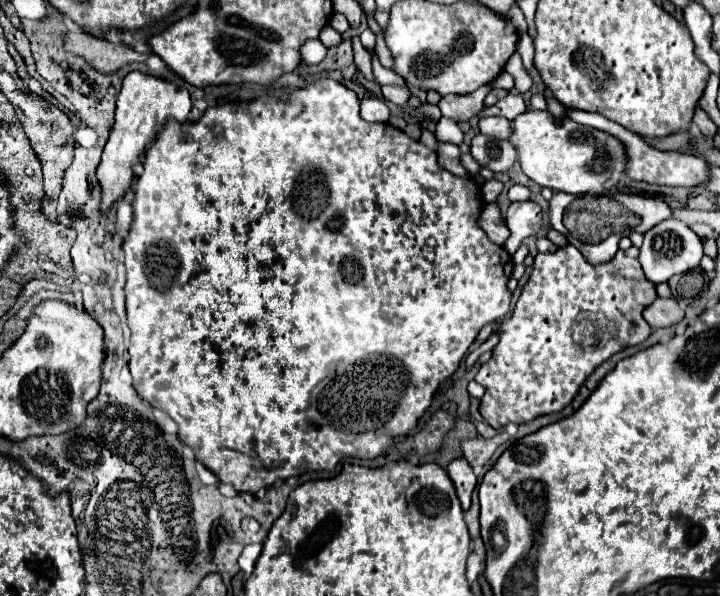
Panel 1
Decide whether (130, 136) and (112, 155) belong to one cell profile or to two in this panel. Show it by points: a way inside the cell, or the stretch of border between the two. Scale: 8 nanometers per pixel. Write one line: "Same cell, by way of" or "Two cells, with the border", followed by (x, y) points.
Same cell, by way of (116, 154)

